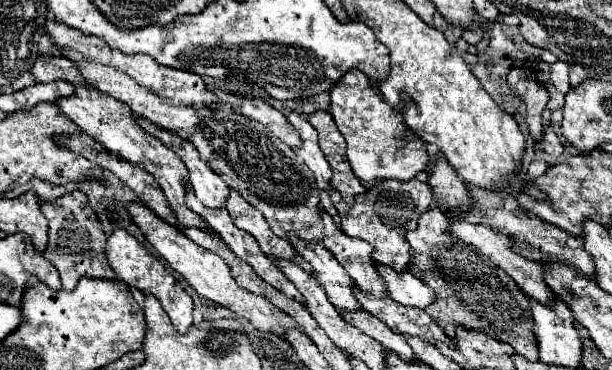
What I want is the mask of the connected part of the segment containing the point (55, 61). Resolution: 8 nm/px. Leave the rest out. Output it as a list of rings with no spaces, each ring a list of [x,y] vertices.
[[[50,54],[40,56],[36,60],[36,66],[32,68],[32,74],[36,74],[36,82],[50,82],[50,80],[56,80],[56,78],[72,82],[76,86],[76,98],[64,98],[64,102],[56,102],[60,106],[60,110],[70,120],[74,120],[86,134],[96,138],[108,152],[118,154],[126,162],[132,162],[132,164],[144,168],[158,182],[158,186],[164,192],[164,196],[168,200],[168,206],[174,212],[180,226],[184,226],[184,228],[200,228],[204,232],[210,232],[208,224],[196,212],[192,212],[184,202],[186,184],[188,184],[188,170],[184,170],[184,162],[180,162],[180,158],[176,158],[176,154],[172,154],[172,150],[168,150],[158,138],[146,134],[140,128],[140,124],[136,122],[132,110],[124,102],[120,102],[120,100],[116,100],[112,96],[106,96],[106,94],[102,94],[98,90],[90,90],[88,82],[80,76],[78,68],[68,58],[50,56]]]

